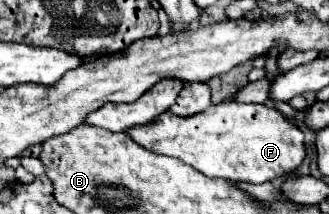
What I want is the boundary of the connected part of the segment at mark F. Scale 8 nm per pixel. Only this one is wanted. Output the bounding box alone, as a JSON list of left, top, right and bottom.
[126,104,306,182]

